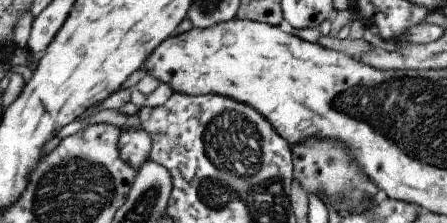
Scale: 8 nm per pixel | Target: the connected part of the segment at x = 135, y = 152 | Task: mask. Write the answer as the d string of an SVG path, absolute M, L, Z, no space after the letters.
M120 129L117 137L117 157L131 169L137 169L149 158L151 137L139 129Z

